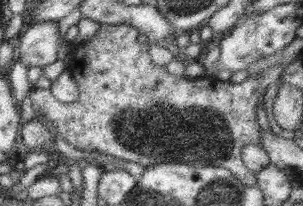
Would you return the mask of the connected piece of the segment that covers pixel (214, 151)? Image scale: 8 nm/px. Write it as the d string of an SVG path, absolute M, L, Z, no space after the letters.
M129 23L100 24L90 39L74 46L72 51L72 55L82 63L82 91L76 101L62 104L49 89L35 88L29 93L33 109L38 109L64 142L76 150L124 159L144 168L154 163L224 168L244 186L256 187L255 173L248 171L241 161L241 149L246 145L260 145L260 129L255 119L258 98L264 97L263 93L271 83L279 82L279 75L286 65L264 70L257 80L247 77L236 84L206 75L194 79L176 78L166 71L165 65L159 66L150 60L149 43L139 43L136 40L138 33Z

